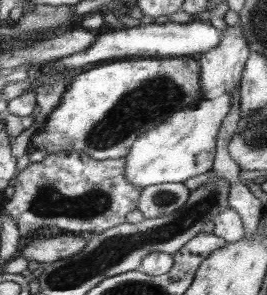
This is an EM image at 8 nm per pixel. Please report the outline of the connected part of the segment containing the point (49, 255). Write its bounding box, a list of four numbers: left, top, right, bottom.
[18,234,89,263]

